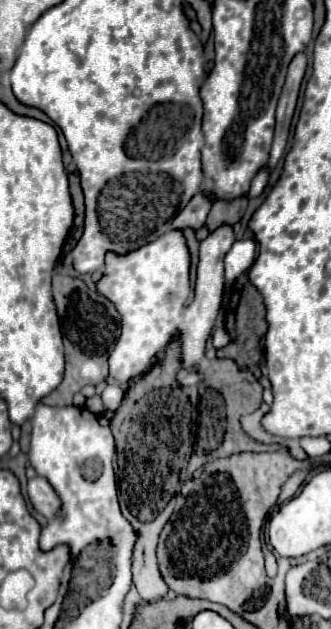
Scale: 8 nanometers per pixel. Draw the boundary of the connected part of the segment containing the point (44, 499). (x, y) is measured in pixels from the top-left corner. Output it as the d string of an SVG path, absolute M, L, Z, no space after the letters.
M34 477L28 481L28 497L34 509L46 519L54 517L54 513L58 511L58 495L44 477Z

